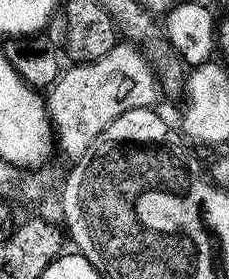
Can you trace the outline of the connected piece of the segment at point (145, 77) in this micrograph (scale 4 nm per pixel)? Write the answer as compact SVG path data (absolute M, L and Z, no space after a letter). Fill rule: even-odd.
M116 42L105 57L91 63L68 66L45 95L47 113L54 130L67 135L67 151L78 157L121 113L129 109L155 107L161 99L160 81L147 56L131 42Z

